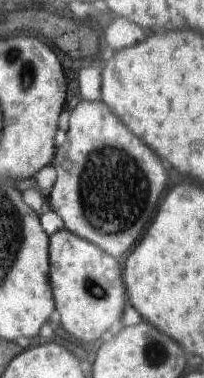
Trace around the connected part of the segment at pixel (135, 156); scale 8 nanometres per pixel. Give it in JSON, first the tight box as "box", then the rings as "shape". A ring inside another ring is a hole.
{"box":[46,99,168,258],"shape":[[[82,99],[75,106],[70,114],[66,141],[55,149],[52,166],[57,177],[46,204],[62,219],[64,229],[95,244],[114,258],[122,256],[136,244],[136,238],[156,214],[158,198],[162,194],[162,188],[166,188],[168,184],[168,174],[162,166],[162,160],[154,152],[150,152],[150,148],[142,144],[142,140],[128,132],[128,128],[124,128],[118,118],[101,100],[88,102]]]}

